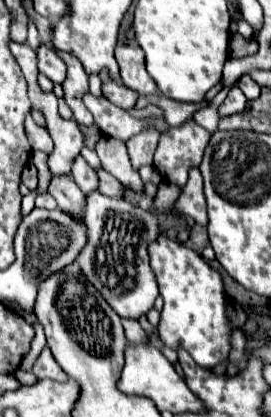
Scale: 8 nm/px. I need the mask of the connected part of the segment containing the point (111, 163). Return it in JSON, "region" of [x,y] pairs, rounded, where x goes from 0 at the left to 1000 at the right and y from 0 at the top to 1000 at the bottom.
{"region":[[[373,329],[373,338],[358,343],[351,362],[358,362],[358,372],[373,381],[373,400],[387,410],[424,420],[461,444],[476,439],[476,448],[498,453],[506,468],[520,463],[528,439],[506,429],[506,415],[483,405],[461,343],[446,343],[432,333],[410,333],[410,329]]]}

